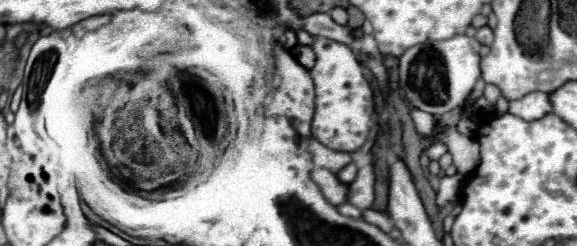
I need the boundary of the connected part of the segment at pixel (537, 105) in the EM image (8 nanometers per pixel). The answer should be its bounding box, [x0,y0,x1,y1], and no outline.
[508,91,552,121]

